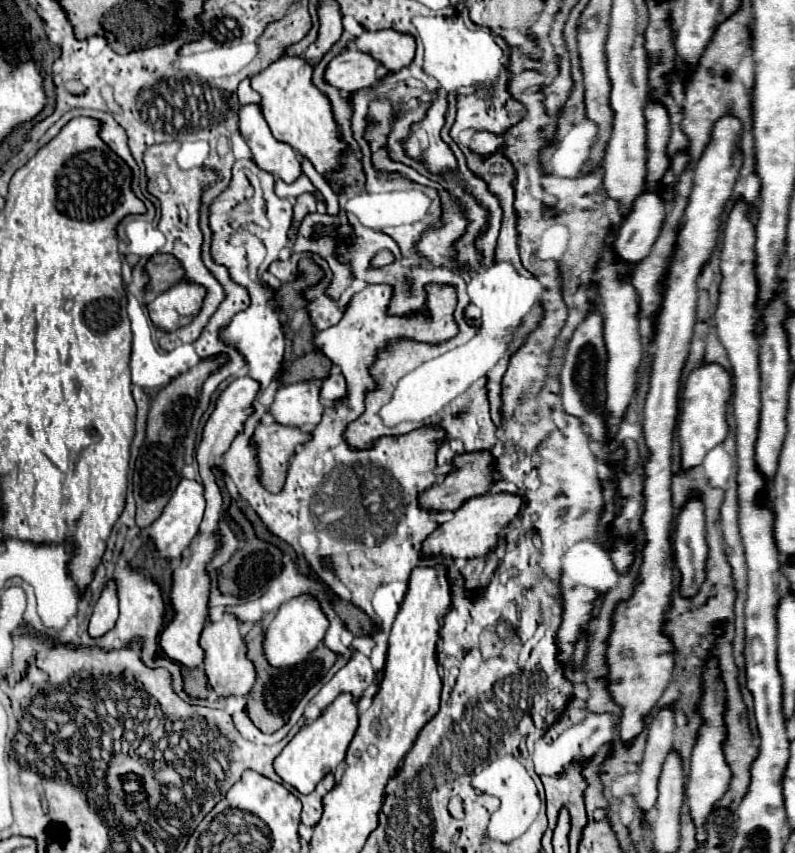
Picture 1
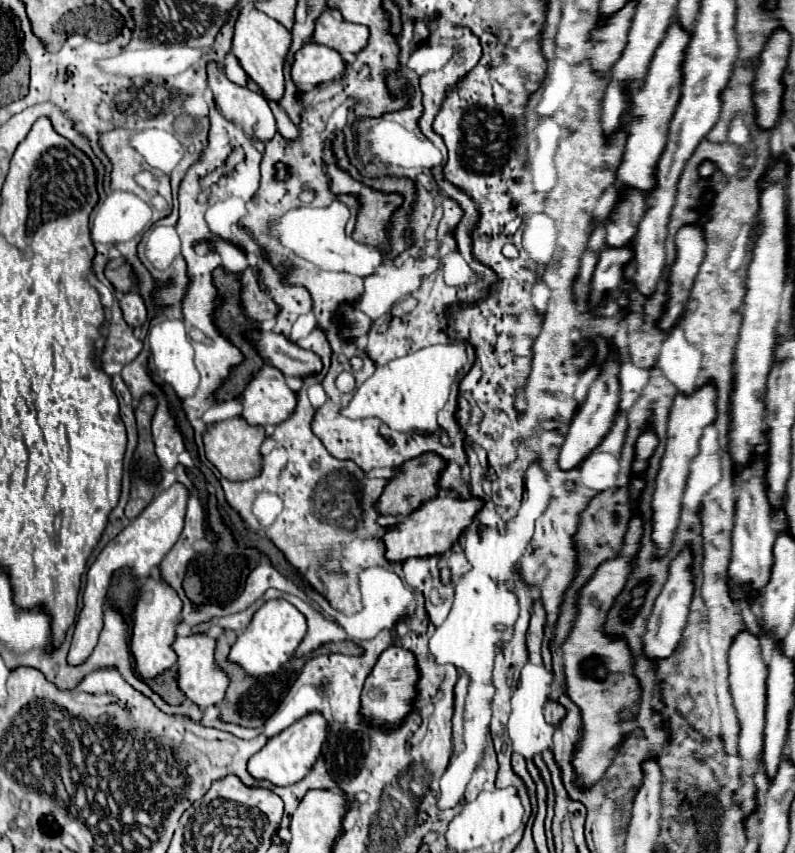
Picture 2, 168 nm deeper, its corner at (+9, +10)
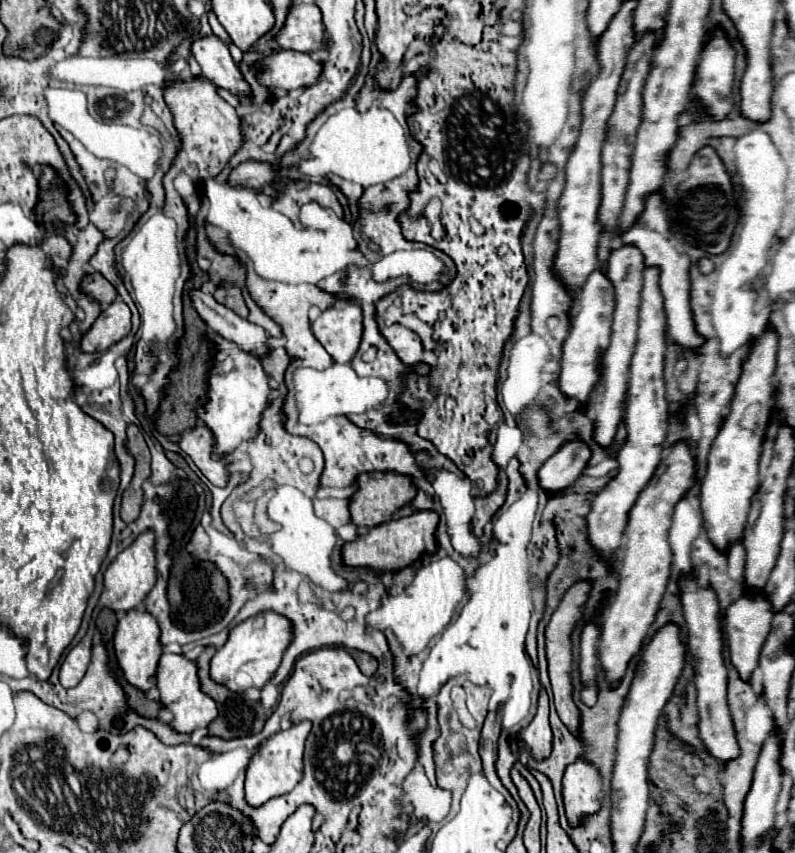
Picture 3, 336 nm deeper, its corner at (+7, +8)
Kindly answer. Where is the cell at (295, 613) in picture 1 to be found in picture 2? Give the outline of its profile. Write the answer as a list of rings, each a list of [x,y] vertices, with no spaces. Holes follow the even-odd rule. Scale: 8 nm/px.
[[[285,599],[265,601],[253,615],[247,631],[241,633],[233,643],[229,651],[229,661],[239,665],[249,677],[271,675],[291,659],[297,645],[303,641],[305,631],[307,631],[305,617],[289,601]]]

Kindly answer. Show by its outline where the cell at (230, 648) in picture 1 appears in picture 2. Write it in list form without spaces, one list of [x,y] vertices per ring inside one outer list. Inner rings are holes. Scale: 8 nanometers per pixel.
[[[205,635],[179,637],[173,641],[173,651],[177,653],[177,687],[183,691],[183,695],[189,701],[193,701],[199,709],[205,709],[209,705],[219,705],[225,697],[229,679],[227,679],[225,671],[221,671],[215,665],[215,659],[213,659],[215,641]]]

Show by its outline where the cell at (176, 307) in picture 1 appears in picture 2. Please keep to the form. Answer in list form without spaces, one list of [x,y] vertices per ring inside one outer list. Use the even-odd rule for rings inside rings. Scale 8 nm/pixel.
[[[125,293],[119,297],[119,307],[123,313],[123,319],[129,327],[141,327],[147,321],[147,309],[139,293]]]

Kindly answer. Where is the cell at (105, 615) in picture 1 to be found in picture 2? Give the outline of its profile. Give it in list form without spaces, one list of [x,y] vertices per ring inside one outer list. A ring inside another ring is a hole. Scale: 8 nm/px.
[[[173,483],[167,491],[157,495],[151,501],[151,505],[137,519],[133,519],[131,525],[125,527],[113,541],[109,541],[107,547],[101,551],[101,555],[97,557],[97,561],[93,563],[87,575],[87,587],[85,587],[85,597],[83,597],[85,607],[79,615],[79,621],[73,633],[71,649],[67,655],[69,665],[73,667],[83,665],[98,643],[104,624],[105,595],[107,595],[113,573],[119,571],[121,567],[127,567],[133,579],[149,577],[151,569],[163,561],[163,557],[169,553],[169,549],[175,545],[175,541],[181,535],[183,519],[185,519],[185,505],[187,505],[187,489],[181,483]]]

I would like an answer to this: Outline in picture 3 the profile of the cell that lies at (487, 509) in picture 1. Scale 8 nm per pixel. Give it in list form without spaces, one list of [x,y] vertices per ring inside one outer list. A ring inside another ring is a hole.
[[[415,511],[409,517],[393,519],[371,527],[365,535],[343,545],[343,561],[353,567],[369,567],[377,573],[399,571],[413,565],[423,555],[433,555],[437,551],[435,531],[439,525],[439,515],[435,511]]]

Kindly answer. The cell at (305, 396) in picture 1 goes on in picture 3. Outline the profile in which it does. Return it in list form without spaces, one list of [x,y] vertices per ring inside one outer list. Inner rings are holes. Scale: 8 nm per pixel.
[[[209,333],[209,339],[217,343],[217,357],[213,361],[211,383],[209,383],[209,403],[199,409],[199,419],[209,425],[215,433],[215,455],[225,457],[241,441],[249,441],[259,433],[259,421],[263,411],[269,407],[269,375],[265,373],[261,361],[245,351],[239,351],[235,343],[221,339],[215,333]]]

